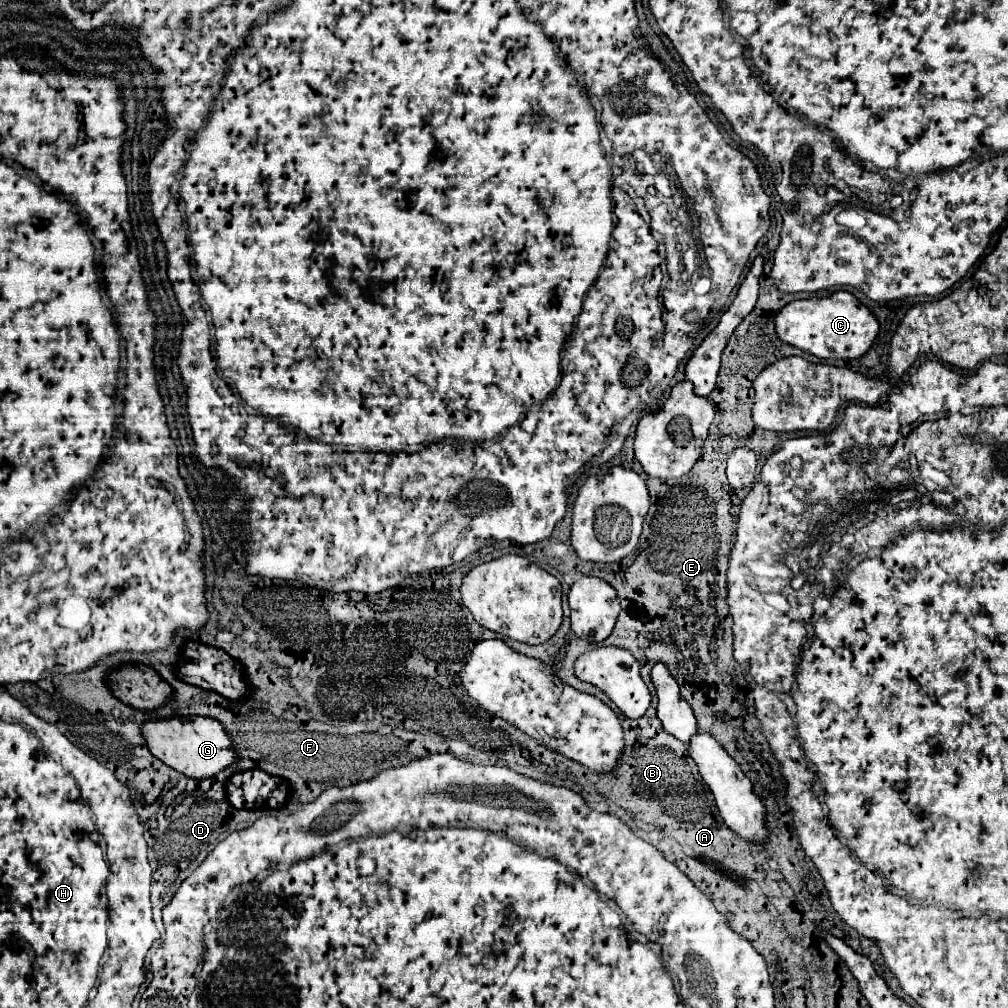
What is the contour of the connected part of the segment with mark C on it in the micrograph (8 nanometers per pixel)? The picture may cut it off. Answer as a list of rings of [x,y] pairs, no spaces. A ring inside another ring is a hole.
[[[839,290],[825,298],[807,298],[787,304],[775,316],[777,336],[817,358],[861,358],[879,334],[879,322],[873,312],[861,304],[851,292]]]

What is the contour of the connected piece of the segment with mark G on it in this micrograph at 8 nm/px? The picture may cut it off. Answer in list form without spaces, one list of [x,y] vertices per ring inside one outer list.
[[[175,716],[161,720],[145,720],[141,734],[155,758],[189,778],[211,778],[237,760],[231,740],[217,720],[205,716]]]

